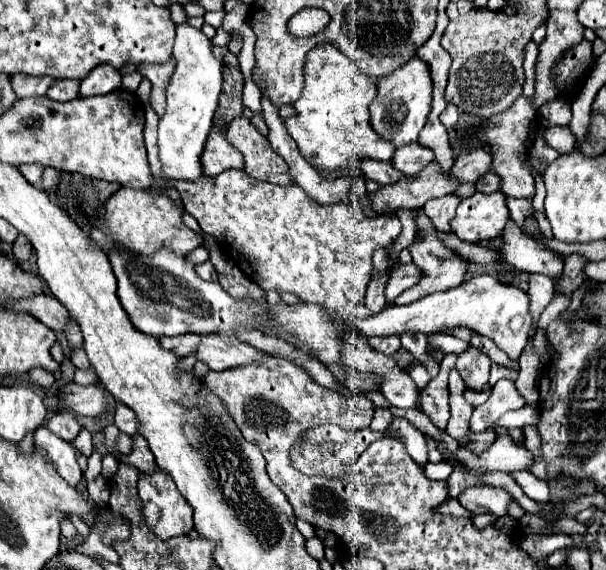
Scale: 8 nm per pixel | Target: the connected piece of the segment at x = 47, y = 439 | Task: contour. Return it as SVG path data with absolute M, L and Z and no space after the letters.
M45 425L35 431L35 445L47 451L47 461L57 469L57 473L71 485L77 487L81 481L81 467L77 463L77 451L71 443L59 439Z

